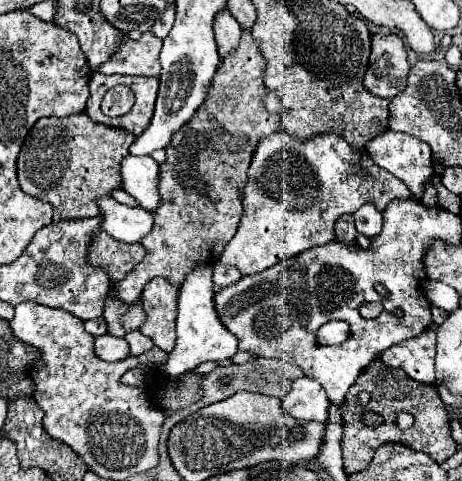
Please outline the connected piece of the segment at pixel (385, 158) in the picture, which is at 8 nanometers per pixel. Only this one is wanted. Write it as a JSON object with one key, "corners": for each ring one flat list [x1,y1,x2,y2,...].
{"corners":[[384,131,382,135,378,135,378,139,374,137,372,141,366,143,366,153,370,155,370,159,390,171,396,179,400,179,412,193,412,197,416,199,422,199,424,191,426,191,426,185,430,183,432,175,434,175,434,167,432,167,432,151,430,151,430,145,412,137,412,135,406,135,406,133,394,133,394,131]]}

